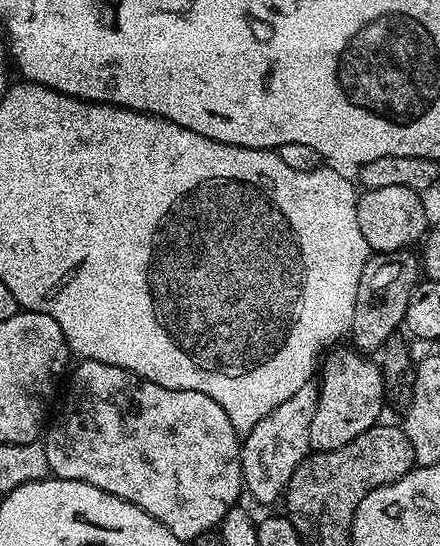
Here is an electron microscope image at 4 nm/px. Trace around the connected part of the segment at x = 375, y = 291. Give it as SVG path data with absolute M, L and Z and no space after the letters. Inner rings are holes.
M414 249L394 250L388 254L372 253L361 272L361 280L357 284L357 304L353 308L353 324L349 331L354 349L360 352L378 352L389 336L393 336L403 326L405 308L409 304L409 296L413 296L415 287L421 281L421 258Z

